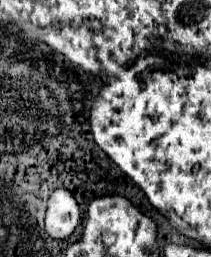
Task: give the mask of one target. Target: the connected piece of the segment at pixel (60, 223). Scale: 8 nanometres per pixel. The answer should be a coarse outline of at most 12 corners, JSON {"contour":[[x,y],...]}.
{"contour":[[54,189],[46,209],[46,233],[68,239],[82,211],[72,191]]}

